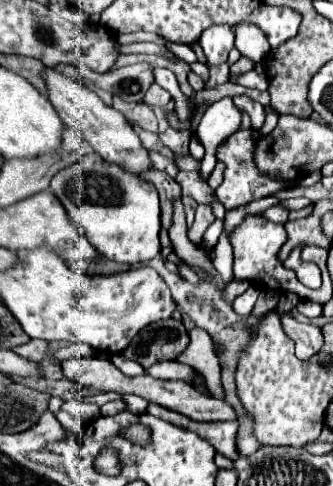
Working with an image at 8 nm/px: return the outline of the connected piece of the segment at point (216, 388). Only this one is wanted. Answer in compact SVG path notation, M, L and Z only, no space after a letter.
M194 327L190 331L190 343L182 351L182 355L176 357L176 361L200 371L204 375L206 385L212 391L212 395L218 399L224 399L224 389L222 389L222 381L220 381L220 363L214 353L214 343L204 329Z

